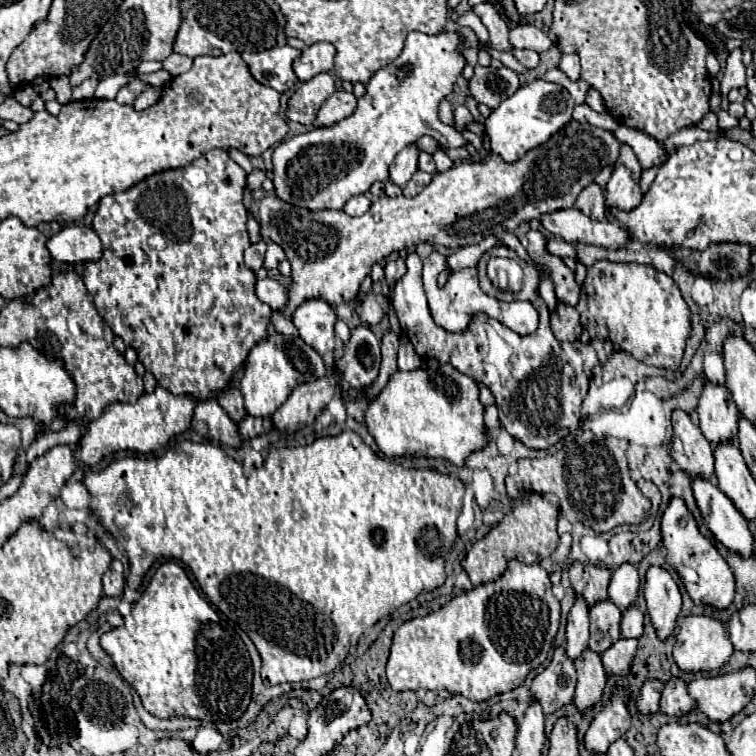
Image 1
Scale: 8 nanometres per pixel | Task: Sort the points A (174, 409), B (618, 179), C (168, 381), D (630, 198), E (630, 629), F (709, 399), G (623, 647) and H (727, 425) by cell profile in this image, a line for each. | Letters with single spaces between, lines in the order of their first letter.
A
B D
C
E
F H
G

